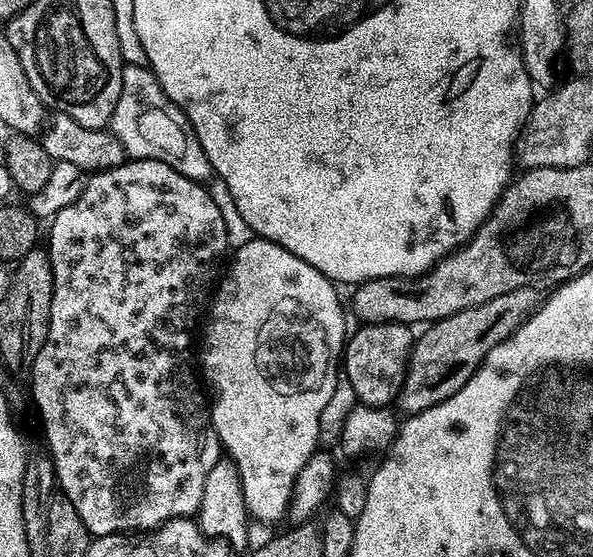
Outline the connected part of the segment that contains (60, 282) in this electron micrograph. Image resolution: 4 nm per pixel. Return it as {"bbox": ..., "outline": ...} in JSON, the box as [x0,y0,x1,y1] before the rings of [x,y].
{"bbox":[28,159,228,537],"outline":[[[127,159],[115,169],[103,169],[91,177],[85,182],[79,197],[70,206],[55,213],[49,222],[48,252],[54,276],[50,330],[44,347],[40,347],[34,364],[29,366],[28,374],[30,389],[34,392],[34,405],[46,428],[46,441],[50,444],[48,456],[54,463],[57,488],[61,496],[69,499],[72,507],[76,507],[80,519],[84,519],[84,527],[88,527],[94,537],[103,537],[113,533],[149,531],[176,517],[190,519],[197,514],[200,499],[204,495],[204,479],[208,479],[208,471],[216,467],[220,456],[220,442],[210,424],[210,405],[207,394],[206,397],[202,394],[203,382],[196,372],[195,358],[194,361],[190,358],[190,344],[196,341],[190,332],[211,300],[212,290],[220,277],[218,260],[225,253],[227,256],[228,246],[224,215],[220,215],[220,207],[216,207],[209,188],[180,175],[180,171],[172,171],[168,163]]]}

